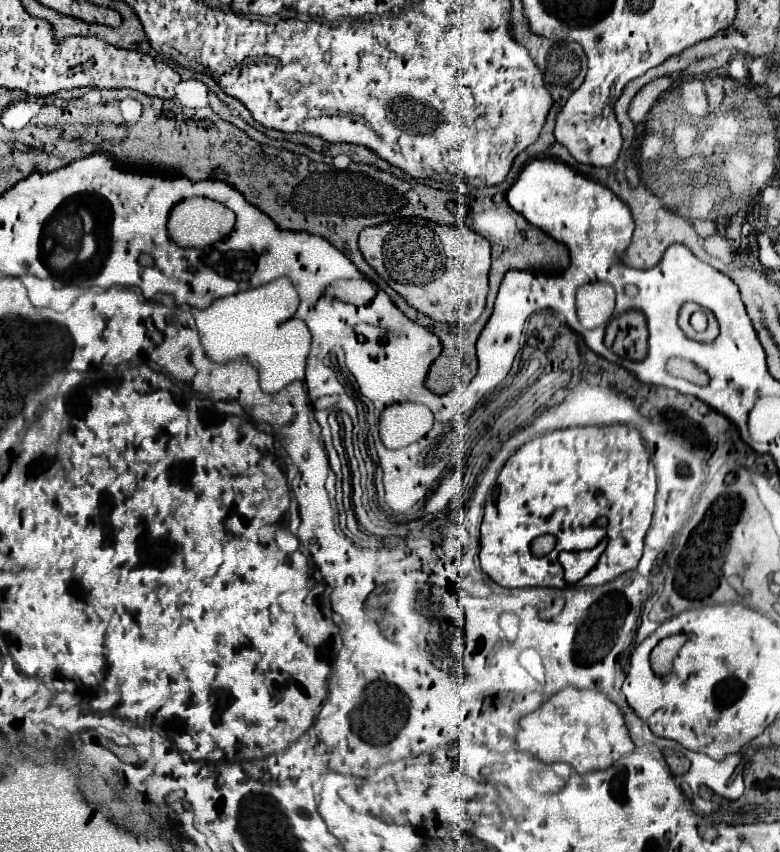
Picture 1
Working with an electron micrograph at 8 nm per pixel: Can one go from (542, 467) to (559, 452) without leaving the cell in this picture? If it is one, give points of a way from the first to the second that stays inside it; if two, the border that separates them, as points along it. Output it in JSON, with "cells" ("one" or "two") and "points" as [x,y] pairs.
{"cells":"one","points":[[547,460]]}

